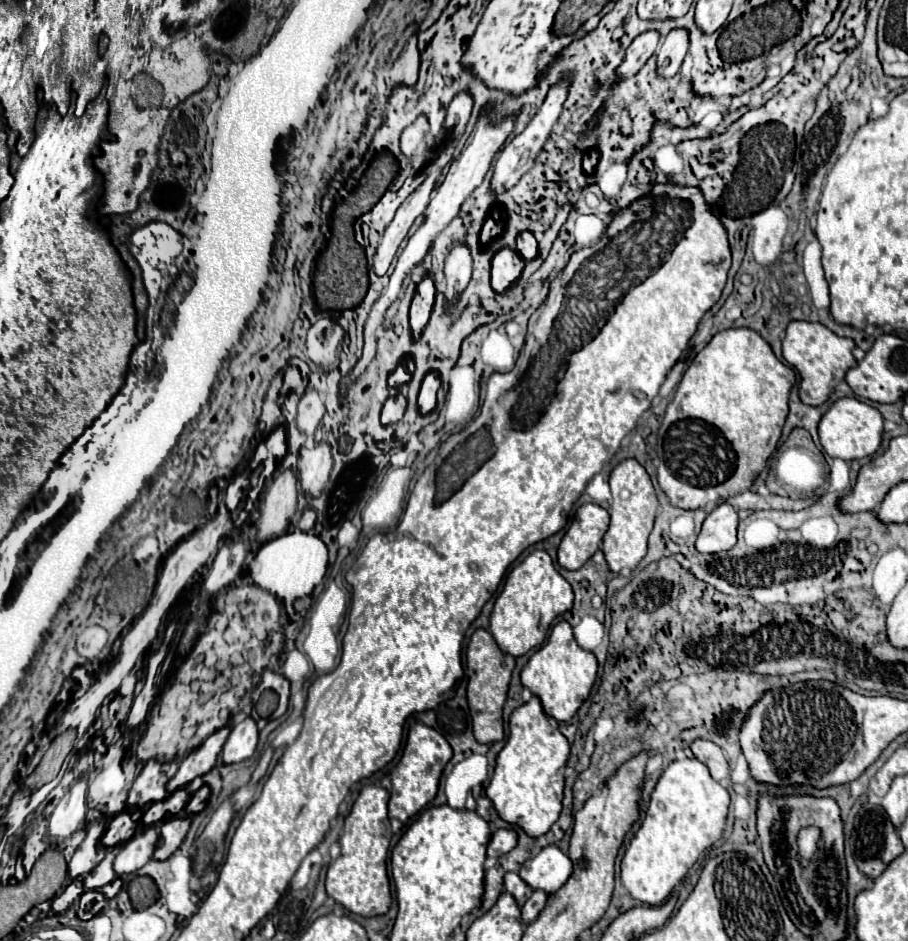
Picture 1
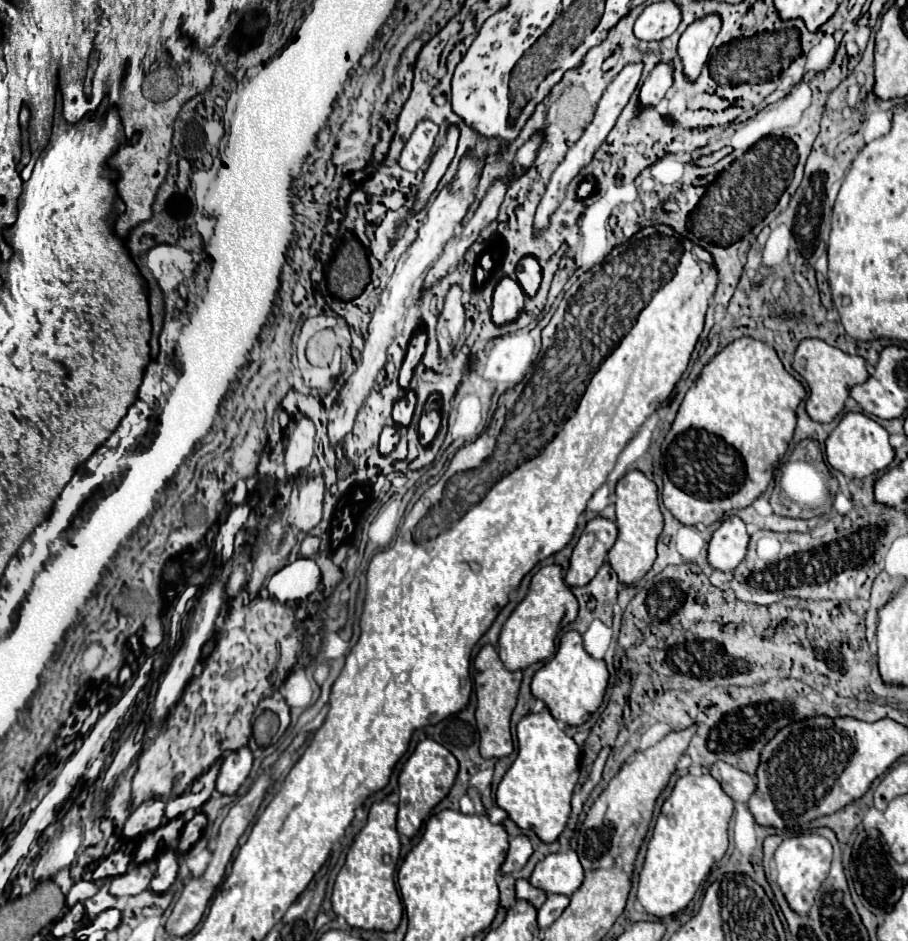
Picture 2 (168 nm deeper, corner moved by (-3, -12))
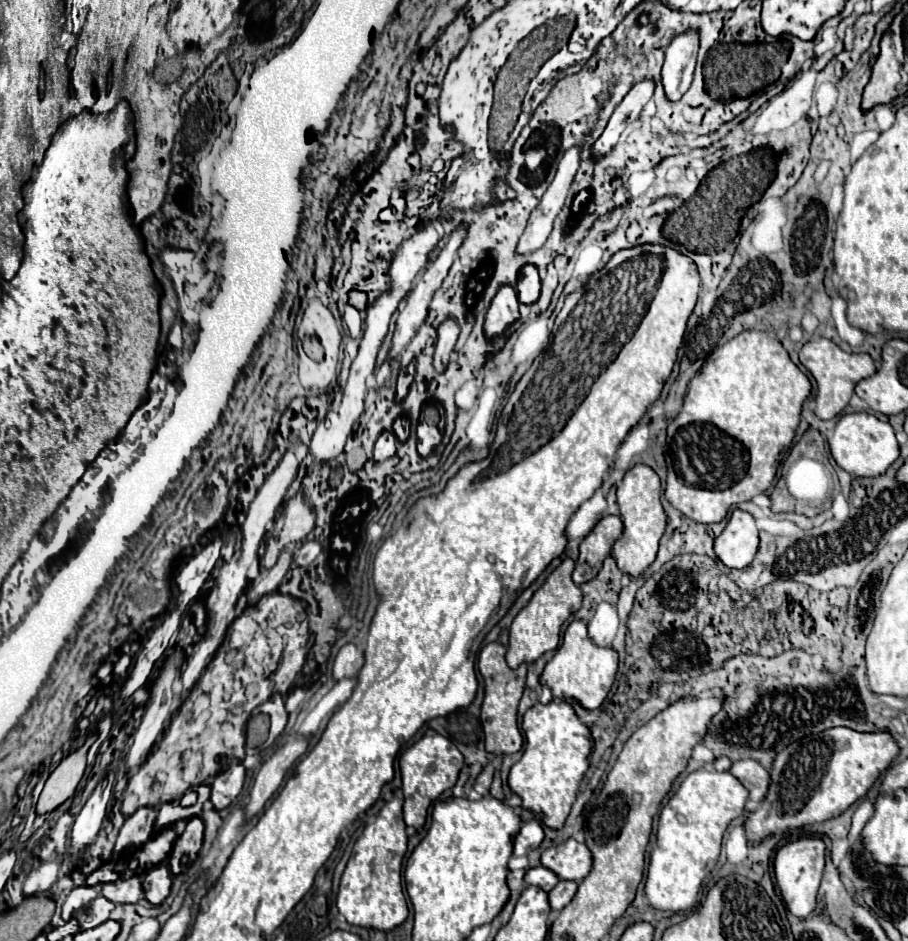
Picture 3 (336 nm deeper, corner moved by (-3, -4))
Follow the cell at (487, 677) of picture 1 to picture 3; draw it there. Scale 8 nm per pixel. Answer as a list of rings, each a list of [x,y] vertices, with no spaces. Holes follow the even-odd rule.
[[[488,643],[478,655],[478,669],[480,675],[484,677],[484,701],[482,701],[480,721],[486,737],[486,751],[494,755],[516,753],[522,747],[522,735],[516,723],[516,709],[524,691],[526,665],[520,665],[518,669],[510,669],[504,661],[504,653],[506,647],[502,643]]]

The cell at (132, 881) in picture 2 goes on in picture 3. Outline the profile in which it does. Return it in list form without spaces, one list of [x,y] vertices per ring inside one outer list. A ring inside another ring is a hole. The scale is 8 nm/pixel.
[[[140,877],[118,879],[110,885],[102,885],[102,895],[112,903],[136,903],[142,897],[142,881]]]

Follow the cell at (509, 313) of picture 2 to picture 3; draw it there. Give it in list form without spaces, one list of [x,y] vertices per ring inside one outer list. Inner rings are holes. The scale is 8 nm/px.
[[[502,285],[496,293],[496,297],[490,303],[490,309],[486,313],[484,331],[488,337],[500,335],[510,323],[518,319],[518,293],[512,285]]]

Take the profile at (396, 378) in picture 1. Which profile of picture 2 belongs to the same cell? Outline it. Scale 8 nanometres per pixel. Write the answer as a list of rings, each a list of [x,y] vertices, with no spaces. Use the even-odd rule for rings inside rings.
[[[408,393],[408,395],[406,395],[402,401],[398,401],[396,407],[394,407],[394,413],[392,413],[394,423],[400,425],[400,427],[408,427],[410,421],[412,421],[412,413],[414,413],[414,397]]]

